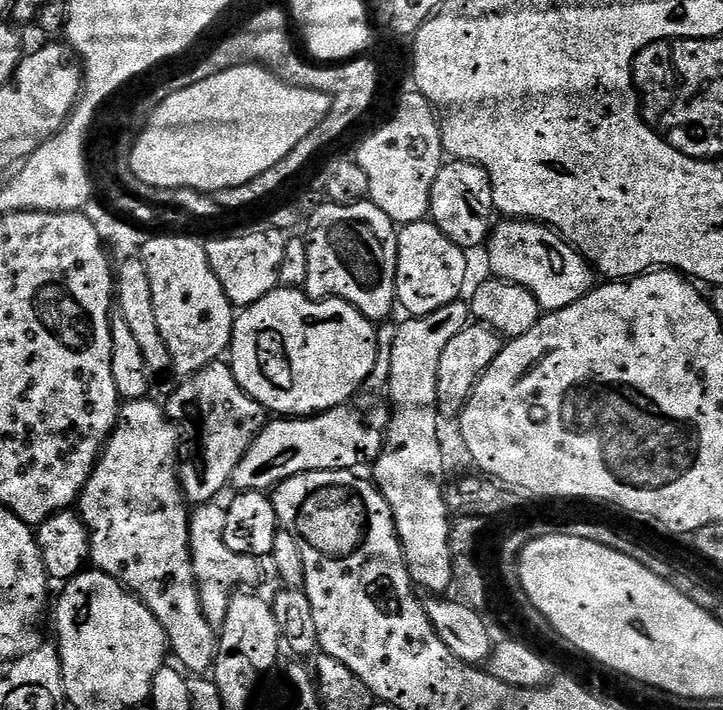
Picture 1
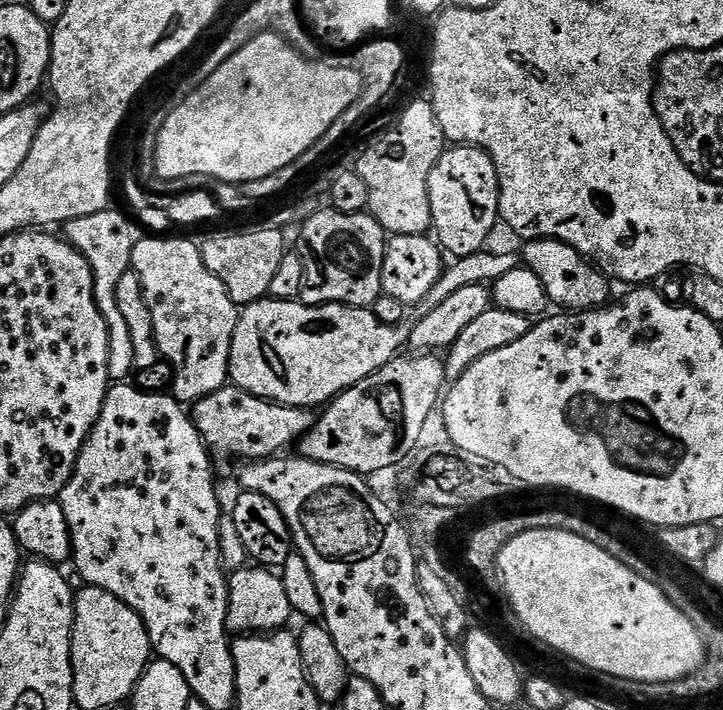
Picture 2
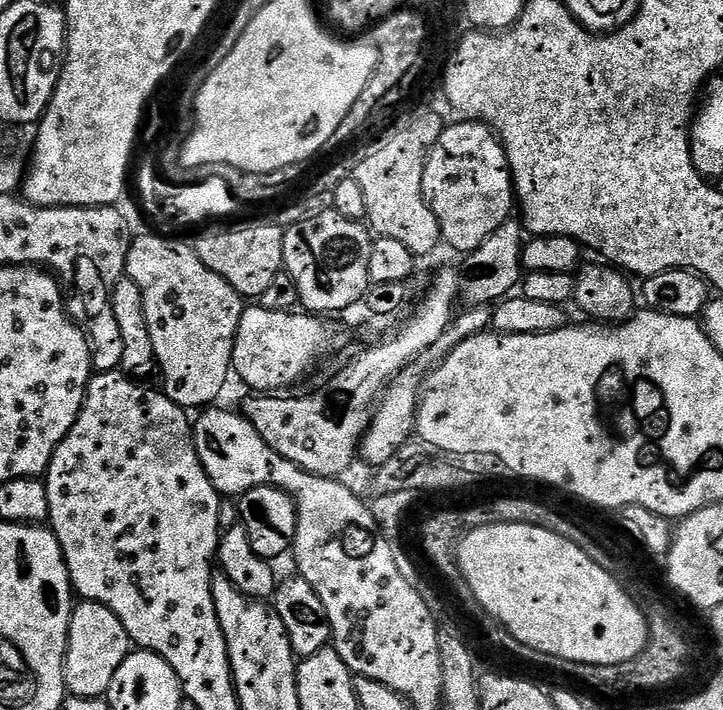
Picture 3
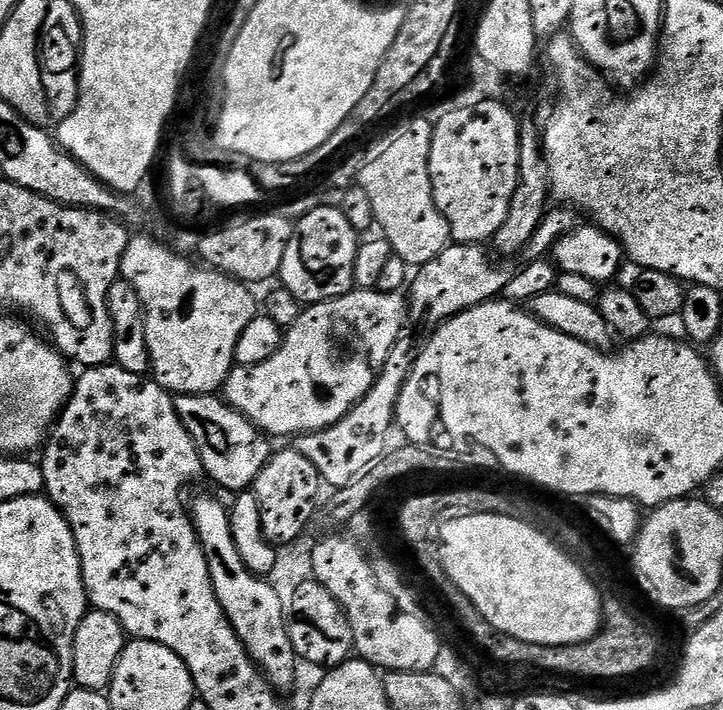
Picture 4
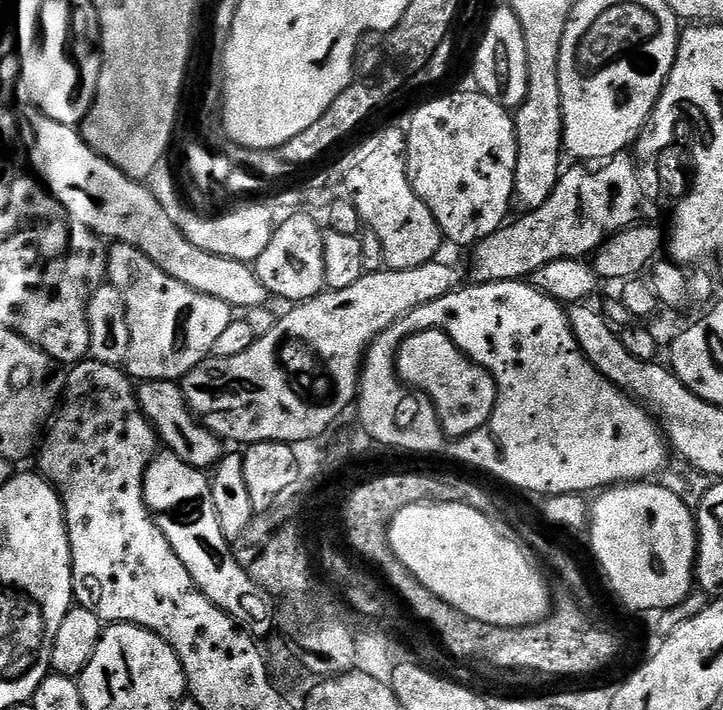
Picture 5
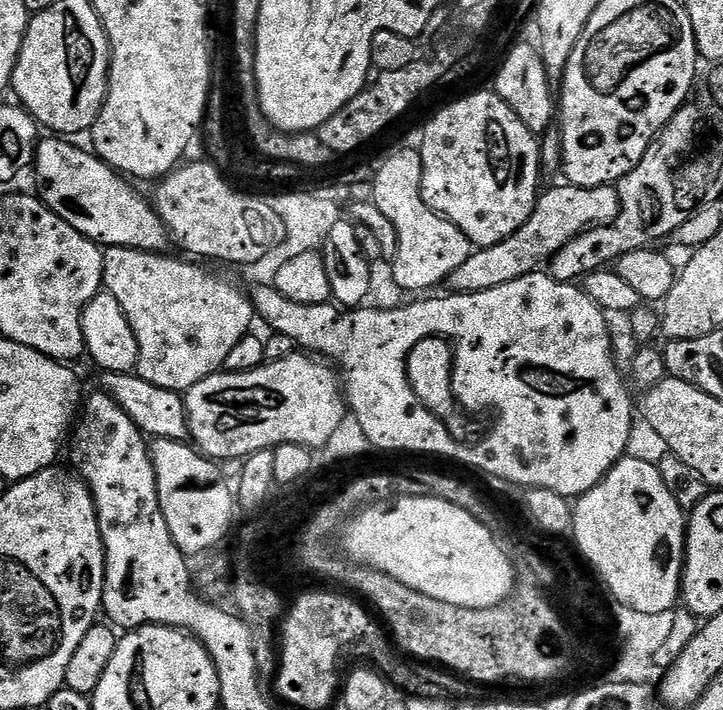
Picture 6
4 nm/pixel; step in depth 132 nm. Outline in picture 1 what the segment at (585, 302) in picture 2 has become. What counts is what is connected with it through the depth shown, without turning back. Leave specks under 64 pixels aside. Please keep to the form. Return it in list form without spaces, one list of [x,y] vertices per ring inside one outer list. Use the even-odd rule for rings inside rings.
[[[508,218],[500,223],[493,227],[486,241],[488,264],[492,267],[493,277],[530,290],[545,313],[562,310],[592,291],[592,265],[558,232],[553,232],[546,224],[530,220]]]

